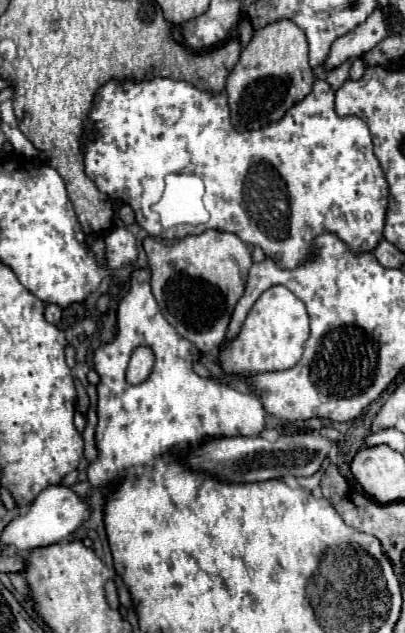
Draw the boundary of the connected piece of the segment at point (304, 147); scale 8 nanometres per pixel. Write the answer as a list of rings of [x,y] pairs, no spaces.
[[[153,78],[153,80],[109,80],[105,82],[93,100],[93,108],[89,112],[89,120],[93,122],[93,126],[85,128],[83,132],[83,156],[85,156],[85,172],[87,178],[91,178],[97,188],[107,194],[111,200],[121,200],[125,204],[129,204],[135,212],[135,222],[145,228],[149,232],[149,236],[153,238],[179,238],[179,230],[169,230],[169,234],[163,230],[161,222],[159,222],[159,214],[155,214],[151,210],[151,204],[155,204],[161,198],[161,190],[163,190],[163,178],[169,172],[185,172],[185,174],[195,174],[203,180],[205,184],[205,208],[211,214],[209,222],[203,224],[203,228],[215,228],[215,230],[225,230],[225,232],[233,232],[237,234],[245,244],[253,244],[253,246],[261,246],[263,252],[275,260],[277,264],[283,264],[281,268],[295,268],[297,264],[301,264],[301,260],[305,260],[305,256],[309,256],[309,244],[313,242],[313,236],[319,236],[323,232],[333,232],[337,236],[341,236],[341,240],[345,240],[345,244],[349,244],[349,248],[353,248],[355,252],[371,252],[381,240],[383,240],[383,224],[385,224],[385,212],[387,212],[387,198],[389,198],[389,186],[385,180],[385,174],[381,170],[381,164],[373,152],[373,142],[371,142],[371,134],[367,124],[357,118],[357,116],[339,116],[335,112],[335,104],[333,104],[333,88],[325,82],[325,80],[315,80],[313,90],[307,98],[303,98],[303,102],[295,102],[281,120],[277,122],[269,122],[267,126],[259,128],[259,130],[245,130],[245,132],[237,132],[231,126],[231,110],[227,104],[227,92],[209,92],[209,90],[201,90],[197,86],[193,86],[191,82],[185,80],[171,80],[171,78]]]

